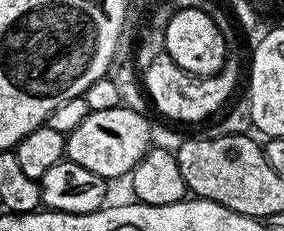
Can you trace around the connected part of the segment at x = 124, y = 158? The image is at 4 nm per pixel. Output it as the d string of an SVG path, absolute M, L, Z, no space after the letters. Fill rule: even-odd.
M127 107L111 109L110 111L92 111L90 115L86 115L86 119L82 119L82 123L78 123L78 127L74 127L72 133L67 134L66 157L67 160L86 167L86 171L94 171L94 175L99 177L105 179L113 179L112 177L127 178L133 167L140 162L141 157L148 152L153 144L151 141L152 129L142 114L135 113L134 110L127 109Z

